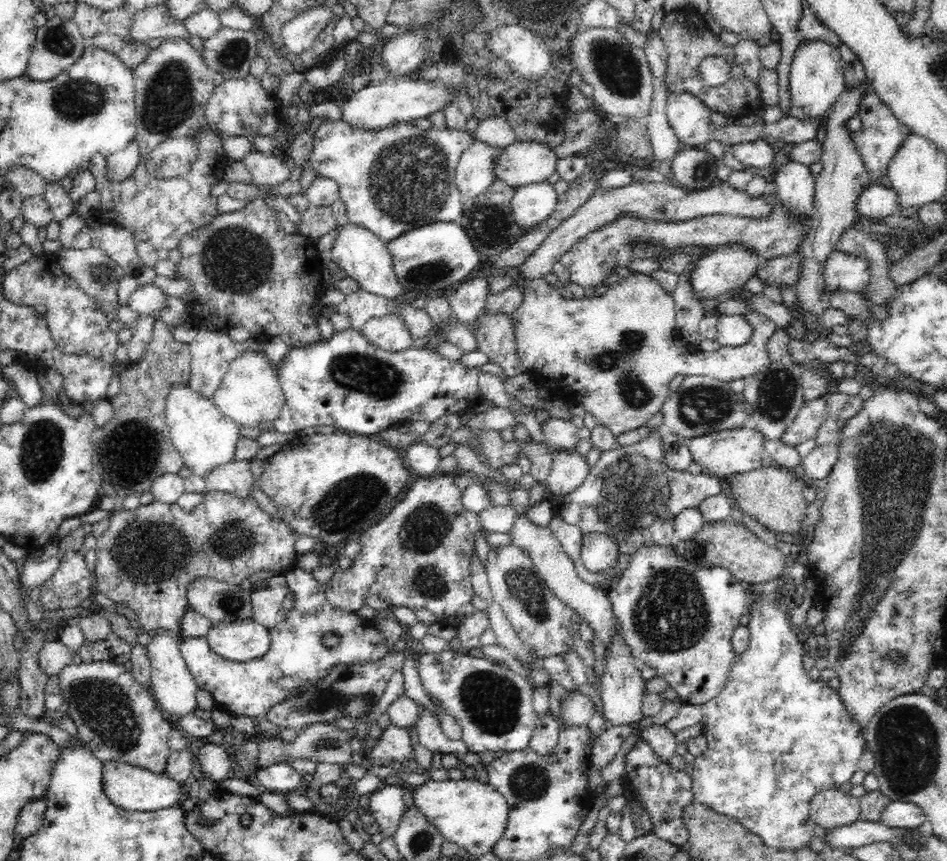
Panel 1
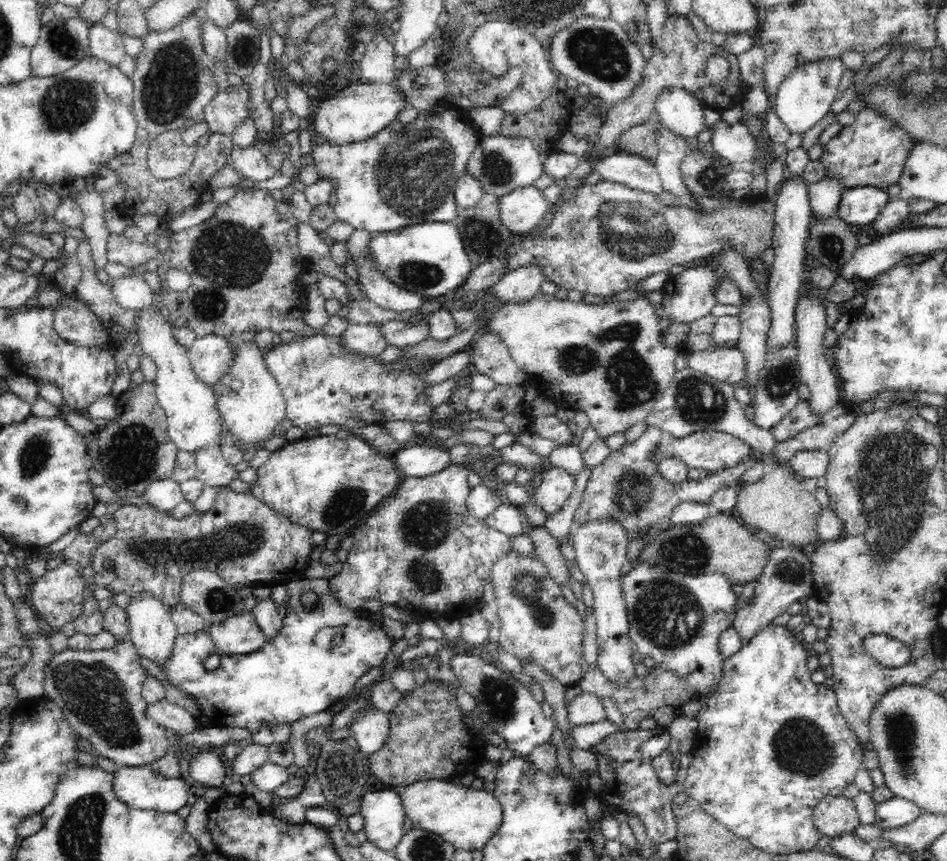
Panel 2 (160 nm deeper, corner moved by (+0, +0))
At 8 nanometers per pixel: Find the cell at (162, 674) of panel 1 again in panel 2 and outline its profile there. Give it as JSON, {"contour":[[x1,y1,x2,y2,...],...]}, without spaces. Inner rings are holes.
{"contour":[[142,592,136,598,130,597,130,604,125,611,128,615,129,639,133,642,139,657,151,659,155,663,161,664,162,670,166,670,166,664,173,658,174,641,178,636,171,613,163,608,162,601,147,592]]}

